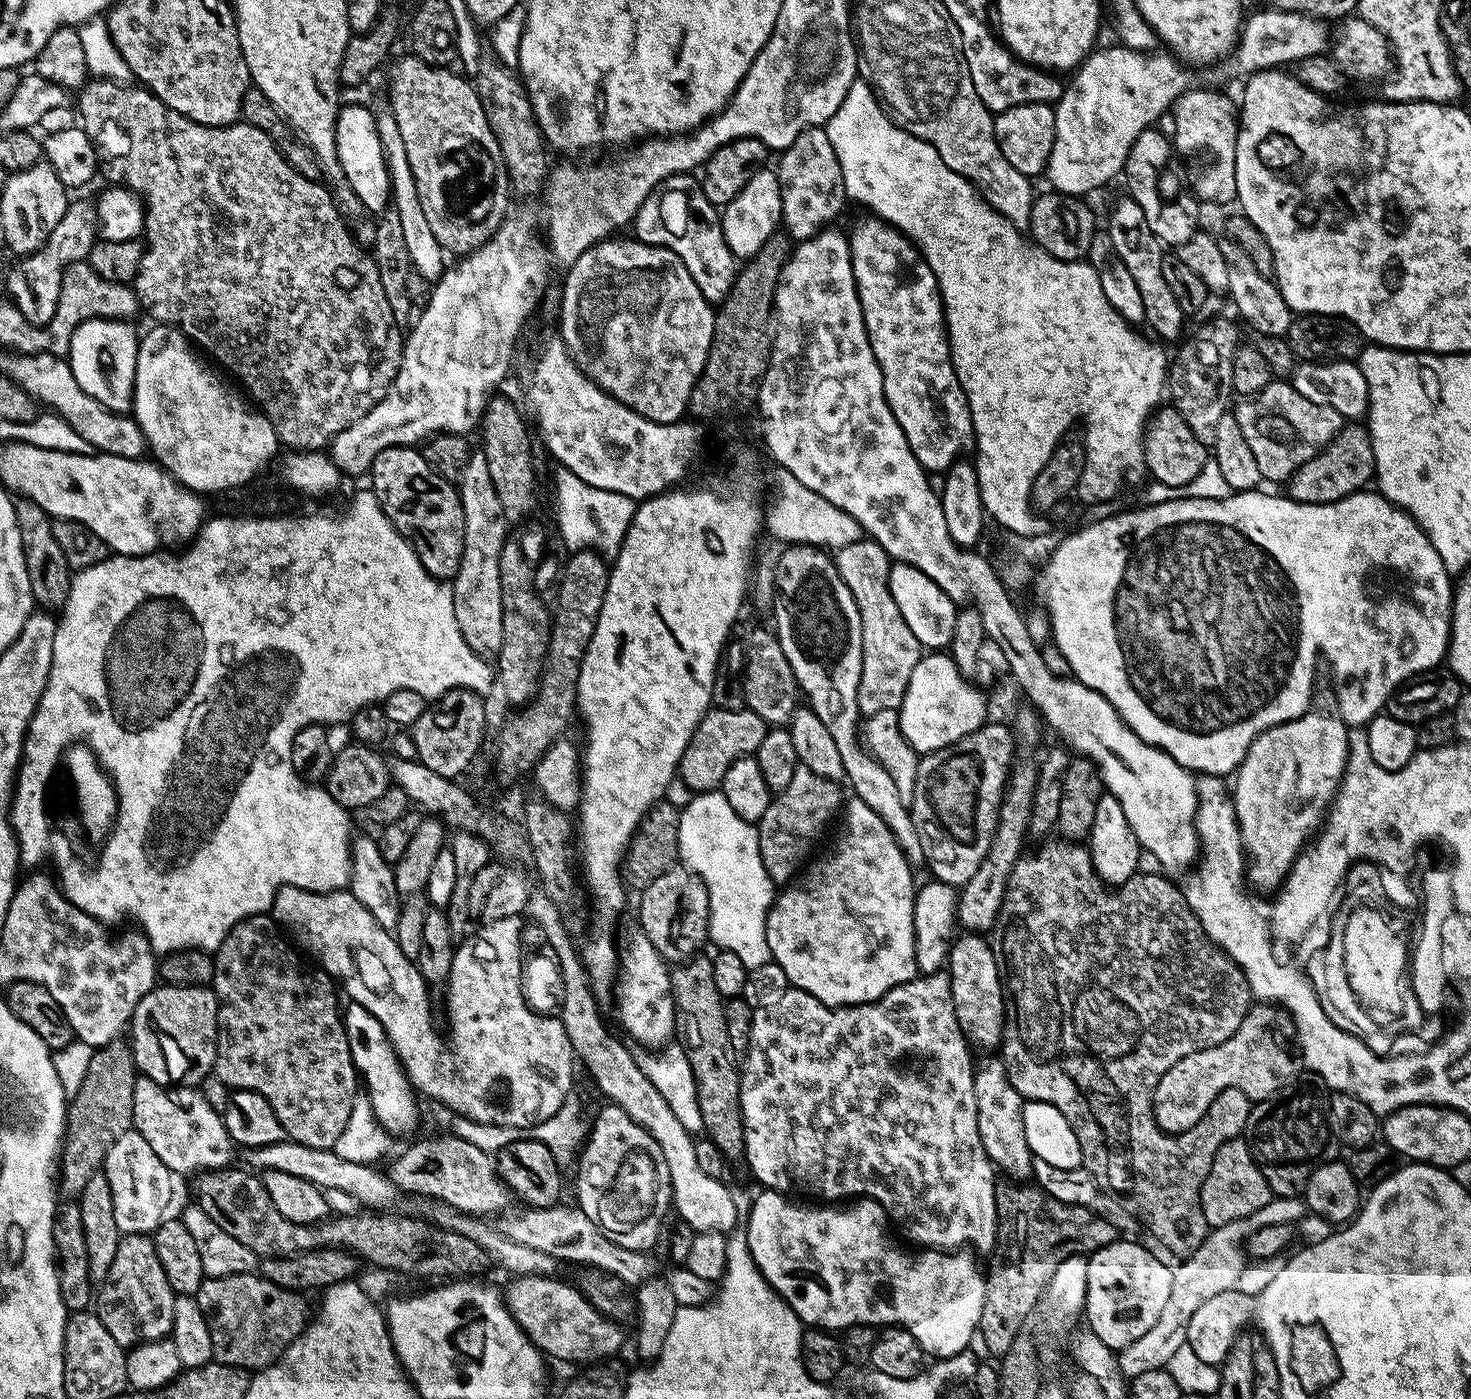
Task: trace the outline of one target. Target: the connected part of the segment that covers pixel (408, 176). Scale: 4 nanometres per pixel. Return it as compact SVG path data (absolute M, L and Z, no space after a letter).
M384 109L375 113L376 129L379 140L383 144L385 160L388 163L390 196L394 198L392 204L394 211L399 216L402 234L405 235L405 243L408 257L412 262L413 271L426 278L429 284L434 284L446 269L446 254L427 224L426 214L422 211L422 204L418 201L417 187L414 185L414 176L410 171L410 162L407 161L406 144L399 133L398 124L390 110Z

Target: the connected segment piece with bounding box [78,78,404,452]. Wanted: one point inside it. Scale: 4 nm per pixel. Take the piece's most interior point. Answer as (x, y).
(250, 260)

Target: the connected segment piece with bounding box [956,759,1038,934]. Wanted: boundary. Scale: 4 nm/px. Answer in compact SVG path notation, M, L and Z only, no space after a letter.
M1017 759L1011 767L1009 781L1000 803L999 822L986 857L979 864L972 878L961 885L956 901L956 917L959 927L969 933L984 934L991 931L996 923L998 910L1005 897L1006 882L1013 872L1013 866L1020 859L1024 846L1024 836L1028 834L1029 815L1032 813L1034 786L1037 784L1037 763L1032 760Z

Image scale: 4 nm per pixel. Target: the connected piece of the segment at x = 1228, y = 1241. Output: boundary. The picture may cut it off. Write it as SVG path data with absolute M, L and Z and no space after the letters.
M1273 1196L1272 1201L1262 1210L1250 1214L1241 1220L1226 1222L1226 1226L1218 1226L1209 1231L1208 1237L1194 1250L1194 1254L1183 1257L1180 1265L1172 1268L1172 1281L1170 1282L1170 1294L1165 1302L1162 1314L1138 1342L1130 1342L1130 1346L1119 1349L1115 1353L1118 1362L1118 1370L1126 1377L1137 1376L1145 1370L1158 1370L1168 1368L1171 1360L1179 1354L1188 1342L1188 1327L1190 1318L1194 1318L1195 1312L1202 1305L1223 1292L1232 1292L1235 1284L1239 1282L1240 1275L1244 1272L1244 1260L1246 1261L1246 1238L1251 1236L1262 1226L1274 1226L1275 1224L1295 1225L1296 1220L1306 1216L1306 1205L1300 1196Z

